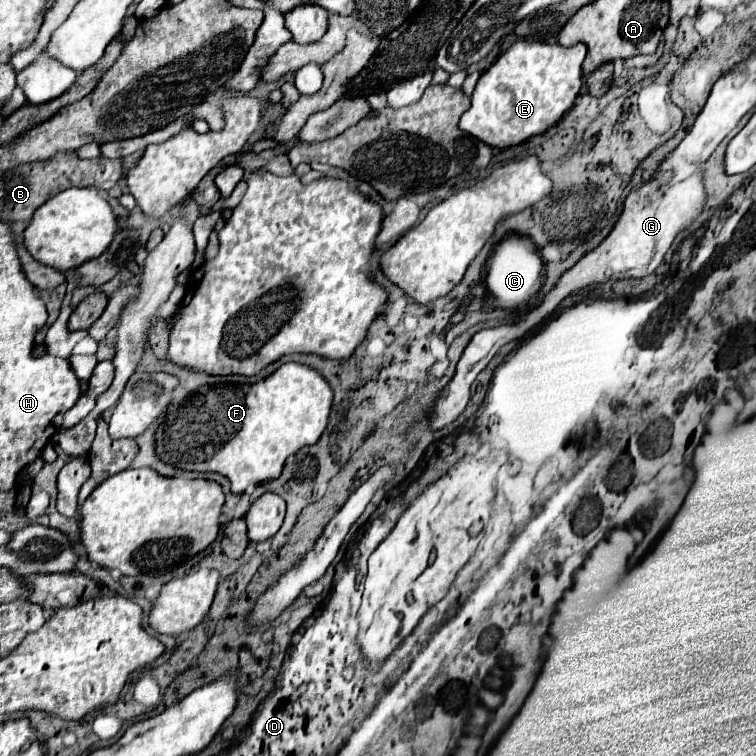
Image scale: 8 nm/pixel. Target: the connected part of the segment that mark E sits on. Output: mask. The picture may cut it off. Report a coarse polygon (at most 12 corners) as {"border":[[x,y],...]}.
{"border":[[514,43],[460,129],[498,149],[548,131],[582,87],[584,43]]}

